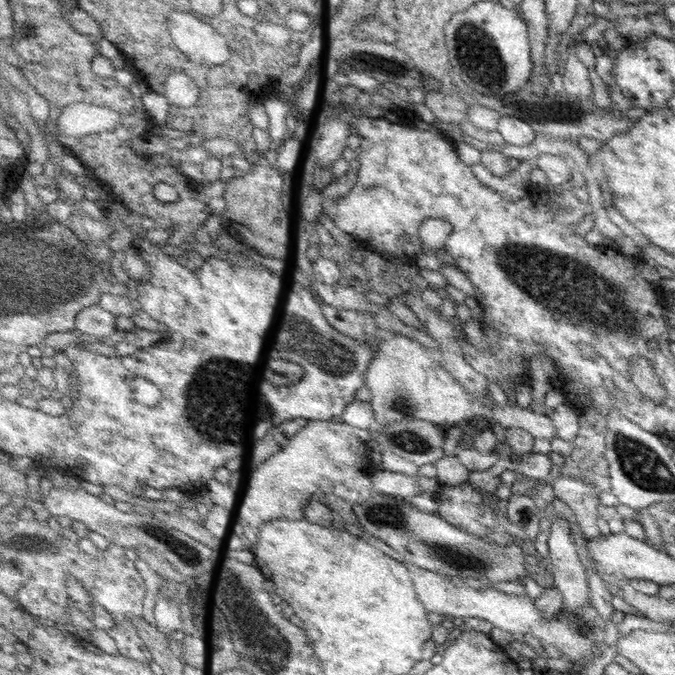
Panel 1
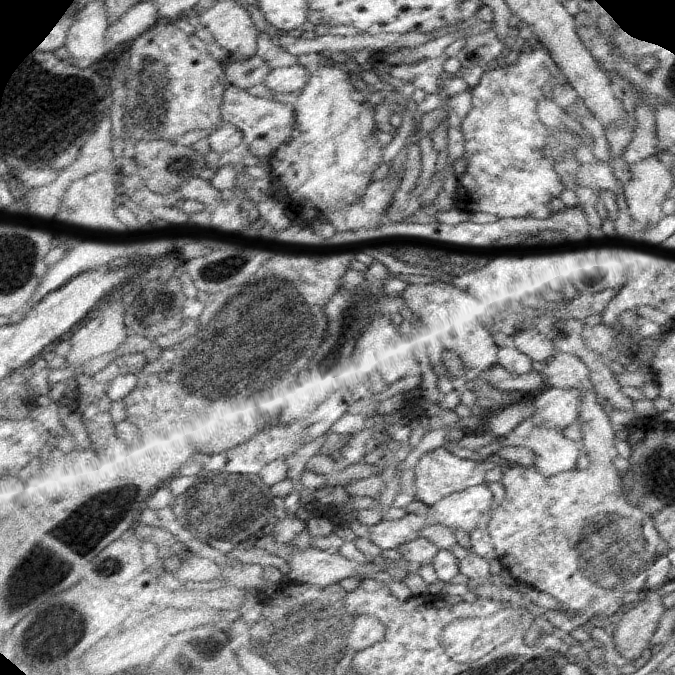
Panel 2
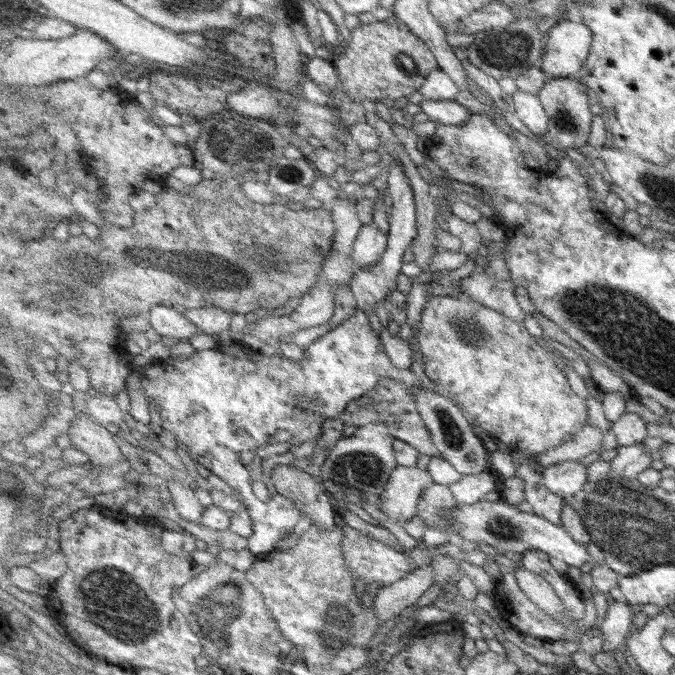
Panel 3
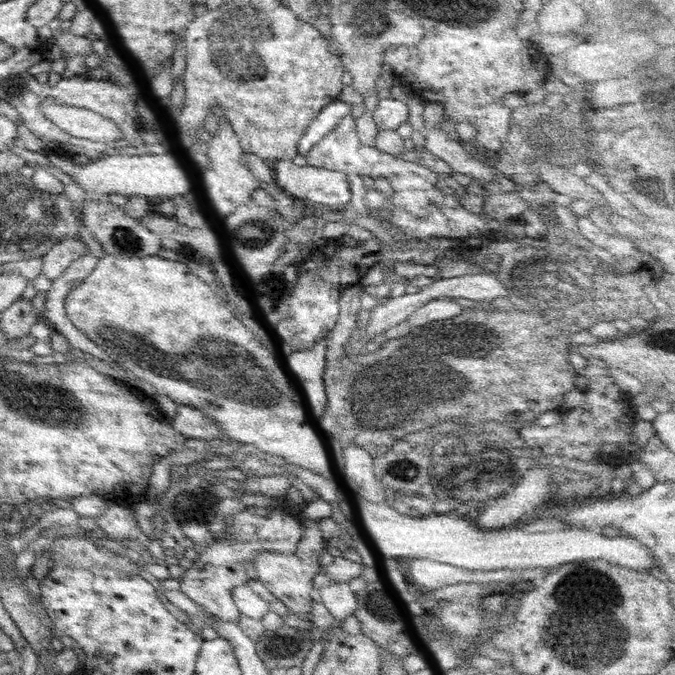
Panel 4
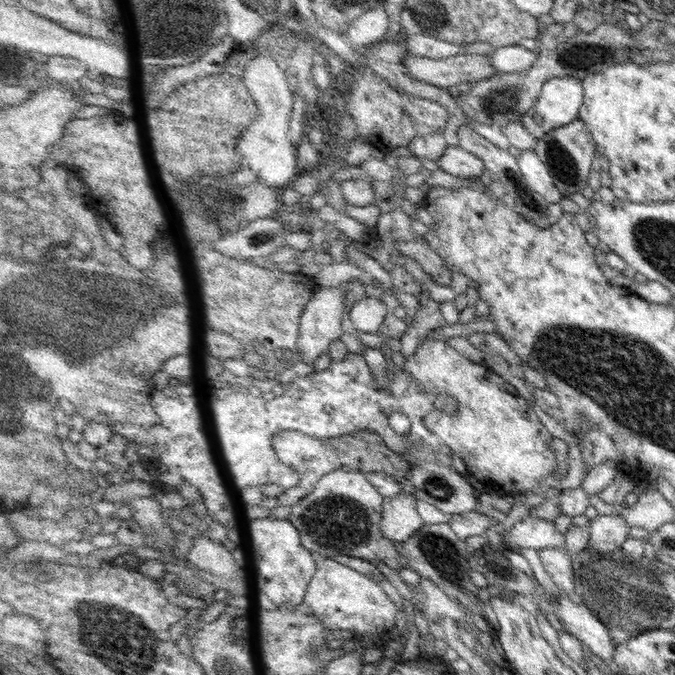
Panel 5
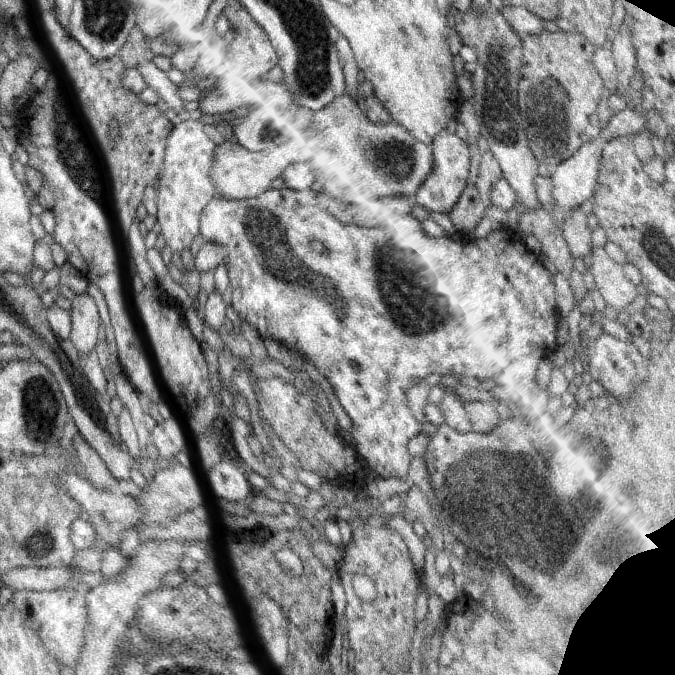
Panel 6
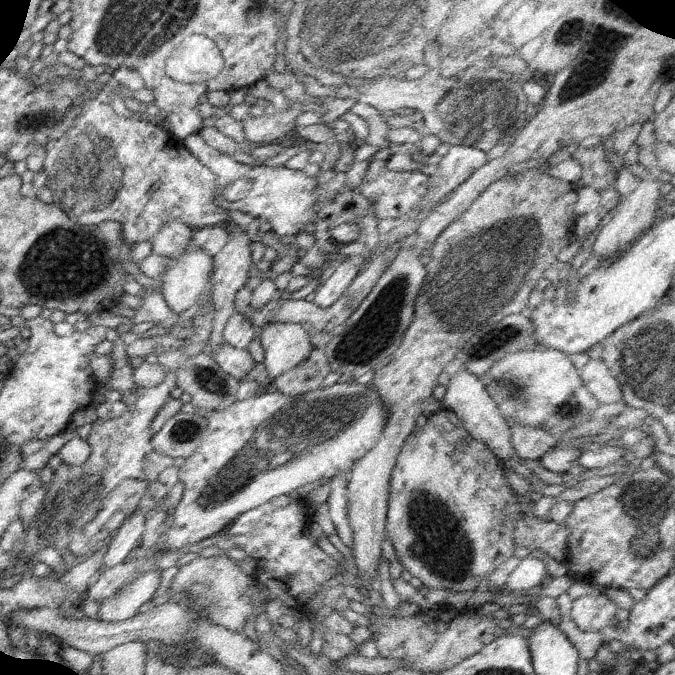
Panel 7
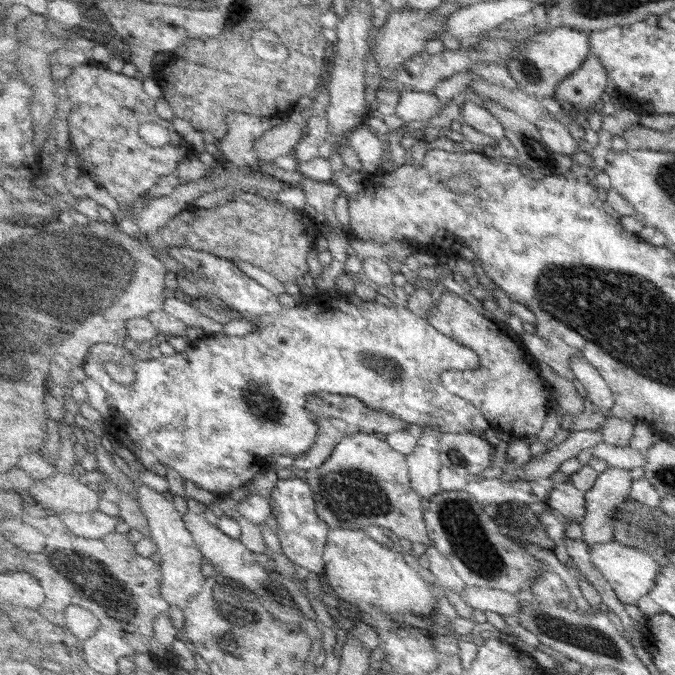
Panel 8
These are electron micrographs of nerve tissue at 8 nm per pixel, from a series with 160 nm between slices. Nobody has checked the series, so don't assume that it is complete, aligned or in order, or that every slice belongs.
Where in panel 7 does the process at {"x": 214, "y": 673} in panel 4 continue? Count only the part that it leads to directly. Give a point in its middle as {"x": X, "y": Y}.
{"x": 555, "y": 662}

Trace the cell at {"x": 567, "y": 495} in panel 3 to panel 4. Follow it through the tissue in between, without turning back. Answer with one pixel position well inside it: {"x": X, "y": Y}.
{"x": 62, "y": 252}

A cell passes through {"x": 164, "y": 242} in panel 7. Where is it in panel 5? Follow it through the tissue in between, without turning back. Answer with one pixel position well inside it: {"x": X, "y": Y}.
{"x": 402, "y": 519}

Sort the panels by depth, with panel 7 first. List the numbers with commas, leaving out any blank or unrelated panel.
7, 2, 4, 3, 5, 8, 6, 1

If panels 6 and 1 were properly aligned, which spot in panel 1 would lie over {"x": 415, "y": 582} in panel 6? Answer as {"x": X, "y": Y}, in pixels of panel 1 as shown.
{"x": 70, "y": 156}

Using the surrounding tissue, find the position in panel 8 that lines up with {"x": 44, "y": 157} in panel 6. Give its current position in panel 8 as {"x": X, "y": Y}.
{"x": 668, "y": 280}

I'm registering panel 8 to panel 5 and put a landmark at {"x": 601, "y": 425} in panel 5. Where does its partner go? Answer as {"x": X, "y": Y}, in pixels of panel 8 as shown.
{"x": 606, "y": 371}

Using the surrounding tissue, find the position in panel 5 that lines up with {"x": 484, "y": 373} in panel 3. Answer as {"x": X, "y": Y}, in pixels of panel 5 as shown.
{"x": 469, "y": 419}

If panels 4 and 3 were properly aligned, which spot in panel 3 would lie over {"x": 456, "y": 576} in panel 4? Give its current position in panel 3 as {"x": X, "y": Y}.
{"x": 283, "y": 69}

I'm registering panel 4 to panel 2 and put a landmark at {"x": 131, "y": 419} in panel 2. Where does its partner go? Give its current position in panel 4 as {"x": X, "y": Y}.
{"x": 570, "y": 390}

